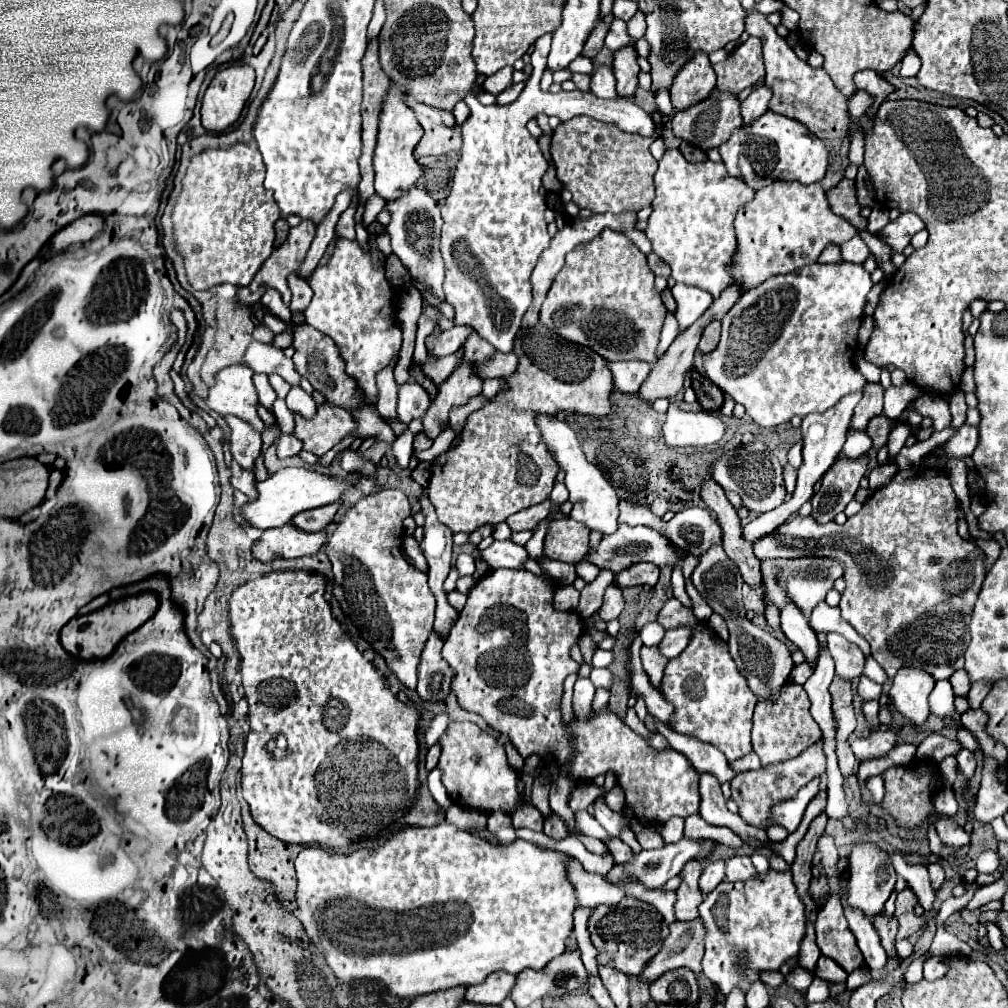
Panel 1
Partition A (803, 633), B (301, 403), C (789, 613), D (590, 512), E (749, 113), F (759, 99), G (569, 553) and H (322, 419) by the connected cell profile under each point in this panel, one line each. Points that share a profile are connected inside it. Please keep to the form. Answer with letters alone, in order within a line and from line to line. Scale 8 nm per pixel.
A C
B
D
E F
G
H

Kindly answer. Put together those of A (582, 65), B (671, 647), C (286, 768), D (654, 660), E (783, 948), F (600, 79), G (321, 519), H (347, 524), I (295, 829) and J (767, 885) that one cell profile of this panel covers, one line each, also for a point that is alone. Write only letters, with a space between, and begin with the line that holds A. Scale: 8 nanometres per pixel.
A
B
C I
D
E J
F
G
H

